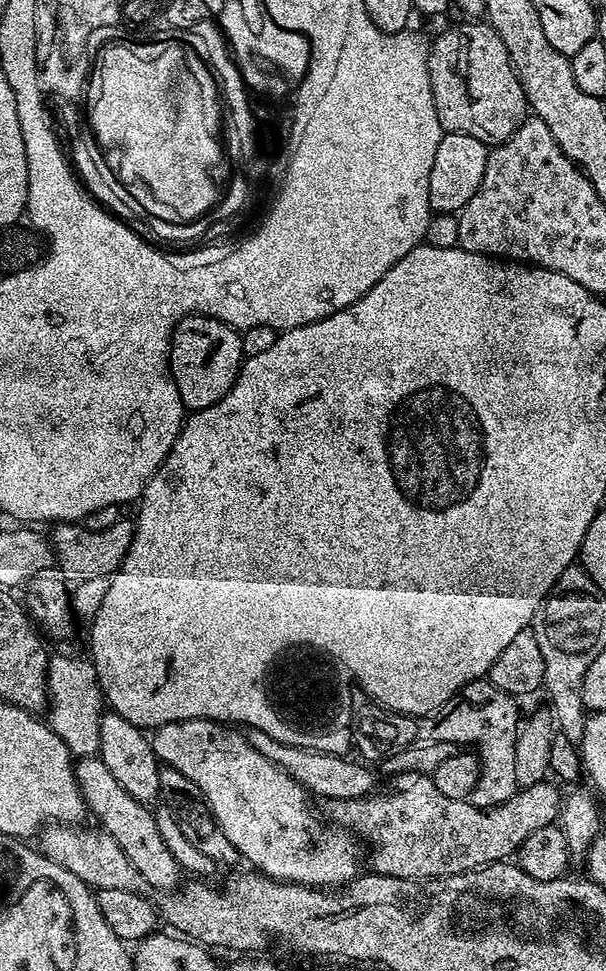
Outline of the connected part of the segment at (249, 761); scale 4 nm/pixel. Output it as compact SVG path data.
M179 720L155 729L150 739L156 759L163 767L178 770L178 774L186 774L186 778L190 778L190 782L202 790L210 810L214 810L218 826L222 826L222 834L230 838L234 850L238 850L245 861L249 860L252 863L249 865L255 871L272 880L325 890L335 890L361 875L361 841L347 828L320 824L321 817L316 817L308 805L309 793L298 782L294 782L290 774L276 768L270 758L262 758L262 754L258 754L258 750L246 742L243 731L218 724L214 720Z

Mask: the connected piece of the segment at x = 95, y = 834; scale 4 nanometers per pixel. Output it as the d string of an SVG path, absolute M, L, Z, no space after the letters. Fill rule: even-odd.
M59 822L45 827L43 855L48 859L66 866L70 874L78 874L82 882L86 882L93 890L124 890L140 892L145 887L144 879L134 870L130 858L122 850L122 846L116 839L101 830L99 827L80 828L84 826L69 826Z

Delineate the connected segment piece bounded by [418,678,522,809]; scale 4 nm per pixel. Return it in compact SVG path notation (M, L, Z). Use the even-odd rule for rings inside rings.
M485 678L462 686L462 690L458 690L458 694L450 698L450 702L433 712L427 722L421 723L424 725L418 734L420 740L450 742L475 751L480 760L480 777L467 801L476 808L502 806L502 802L510 802L510 798L514 798L518 791L514 778L514 746L522 715L520 716L520 708L516 704L519 704L517 697L498 690L498 686Z

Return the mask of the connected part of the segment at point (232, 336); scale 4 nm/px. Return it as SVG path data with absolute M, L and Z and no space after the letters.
M187 316L176 323L168 351L168 369L172 372L174 386L182 398L185 409L195 410L214 406L236 385L236 375L246 357L241 333L221 320L209 316Z

